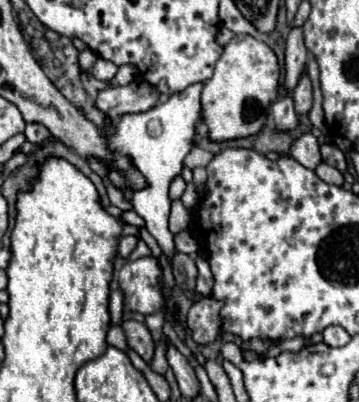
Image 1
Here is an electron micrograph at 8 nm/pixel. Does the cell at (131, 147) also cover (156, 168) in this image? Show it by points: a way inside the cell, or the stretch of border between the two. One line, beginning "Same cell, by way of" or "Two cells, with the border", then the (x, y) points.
Same cell, by way of (147, 151)

